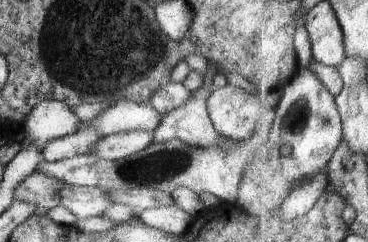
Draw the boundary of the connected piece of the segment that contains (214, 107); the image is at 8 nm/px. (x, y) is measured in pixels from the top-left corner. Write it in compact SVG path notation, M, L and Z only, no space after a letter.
M226 84L214 89L206 99L207 113L214 130L223 138L239 141L249 137L254 131L261 131L261 122L265 122L266 130L272 132L272 117L277 115L276 109L271 111L279 101L281 91L272 92L270 98L254 98L241 88Z

